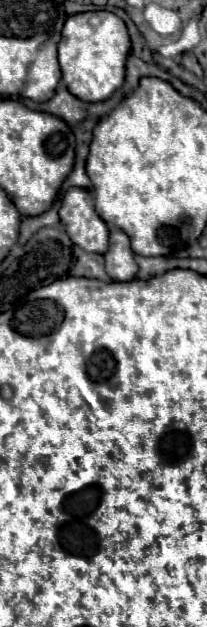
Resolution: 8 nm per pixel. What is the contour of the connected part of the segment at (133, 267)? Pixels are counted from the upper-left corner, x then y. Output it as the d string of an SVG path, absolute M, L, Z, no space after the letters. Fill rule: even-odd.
M120 229L110 233L110 249L104 253L106 273L112 281L132 281L138 273L138 265L134 261L134 253L130 249L128 235Z

